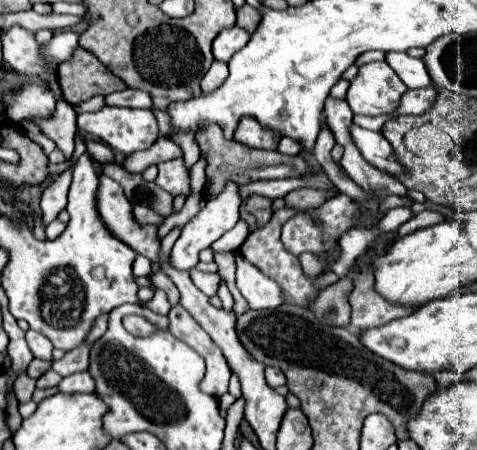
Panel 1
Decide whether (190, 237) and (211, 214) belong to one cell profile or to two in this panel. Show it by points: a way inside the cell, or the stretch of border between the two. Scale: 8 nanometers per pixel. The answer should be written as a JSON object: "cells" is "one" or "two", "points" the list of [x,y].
{"cells":"one","points":[[203,228]]}

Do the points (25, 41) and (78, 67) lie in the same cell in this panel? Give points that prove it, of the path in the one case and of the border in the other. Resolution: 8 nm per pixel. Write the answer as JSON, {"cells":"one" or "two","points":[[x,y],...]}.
{"cells":"two","points":[[64,100],[60,84],[56,79],[57,67],[61,62],[72,59],[73,52],[78,47]]}

